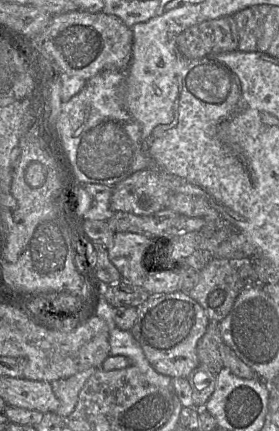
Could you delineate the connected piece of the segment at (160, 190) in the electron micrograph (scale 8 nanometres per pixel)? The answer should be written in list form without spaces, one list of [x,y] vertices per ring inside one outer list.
[[[150,168],[137,171],[112,187],[110,209],[139,216],[156,213],[167,207],[170,190]]]

